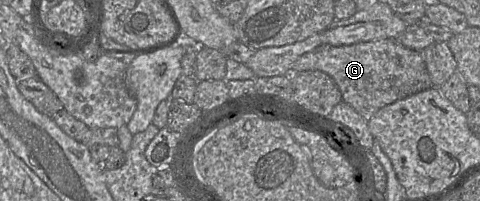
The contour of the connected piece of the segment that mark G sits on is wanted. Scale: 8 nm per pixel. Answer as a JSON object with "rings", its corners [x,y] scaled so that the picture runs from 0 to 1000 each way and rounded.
{"rings":[[[823,189],[715,229],[669,219],[606,323],[606,363],[640,348],[665,348],[685,373],[704,428],[713,498],[763,602],[800,527],[902,433],[877,254],[850,244]]]}

